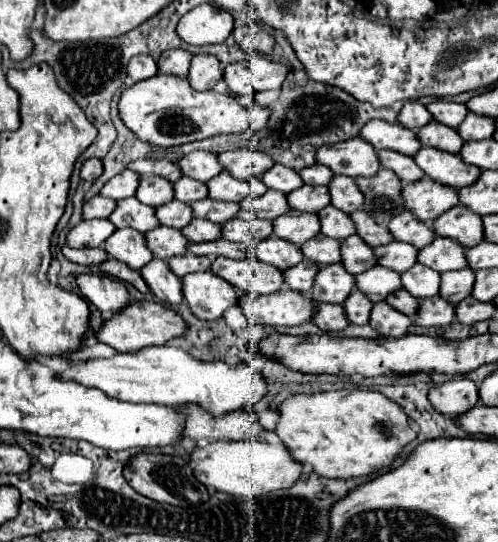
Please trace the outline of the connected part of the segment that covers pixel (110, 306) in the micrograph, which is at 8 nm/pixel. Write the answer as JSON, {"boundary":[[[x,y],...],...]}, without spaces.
{"boundary":[[[76,275],[76,283],[84,299],[102,313],[116,313],[128,305],[126,285],[110,275]]]}

